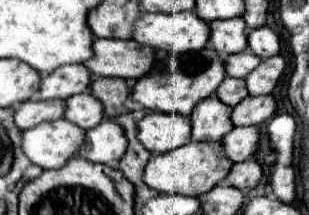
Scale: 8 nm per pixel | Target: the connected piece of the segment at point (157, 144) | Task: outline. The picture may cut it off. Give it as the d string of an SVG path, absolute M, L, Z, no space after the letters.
M151 112L137 122L137 140L151 154L163 154L189 142L189 118Z

